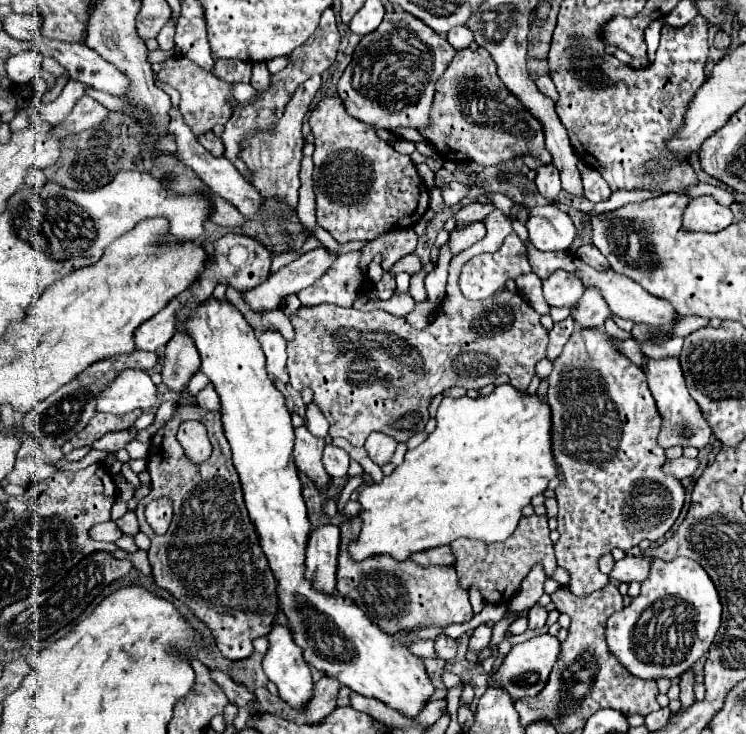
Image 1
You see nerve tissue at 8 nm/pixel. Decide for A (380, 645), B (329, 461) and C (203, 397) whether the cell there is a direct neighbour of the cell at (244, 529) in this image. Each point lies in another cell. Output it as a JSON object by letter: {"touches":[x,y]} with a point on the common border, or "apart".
{"A":{"touches":[247,509]},"B":"apart","C":{"touches":[209,410]}}

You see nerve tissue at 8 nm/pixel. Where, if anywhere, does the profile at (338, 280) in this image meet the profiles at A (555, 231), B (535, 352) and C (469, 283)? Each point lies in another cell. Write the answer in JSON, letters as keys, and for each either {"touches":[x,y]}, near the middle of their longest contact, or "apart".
{"A":"apart","B":{"touches":[328,303]},"C":"apart"}

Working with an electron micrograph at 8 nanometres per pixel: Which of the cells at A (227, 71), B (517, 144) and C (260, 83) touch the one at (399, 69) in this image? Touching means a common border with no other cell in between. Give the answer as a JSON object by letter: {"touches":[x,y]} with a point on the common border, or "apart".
{"A":"apart","B":{"touches":[431,108]},"C":"apart"}

